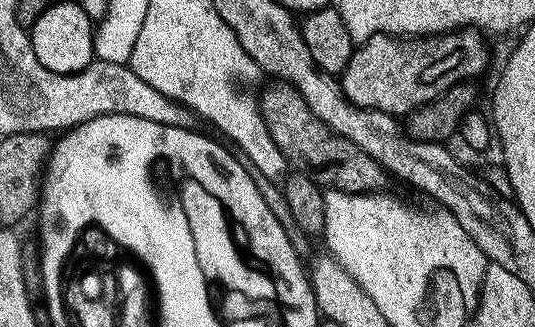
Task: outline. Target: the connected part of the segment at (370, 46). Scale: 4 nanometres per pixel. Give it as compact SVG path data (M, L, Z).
M469 27L429 35L370 37L355 48L352 59L348 59L348 67L344 67L344 71L340 74L340 84L346 99L356 107L393 113L395 117L402 119L416 107L436 99L452 86L478 79L474 77L480 76L490 65L490 49L486 46L485 40L487 41L487 38L479 30Z

